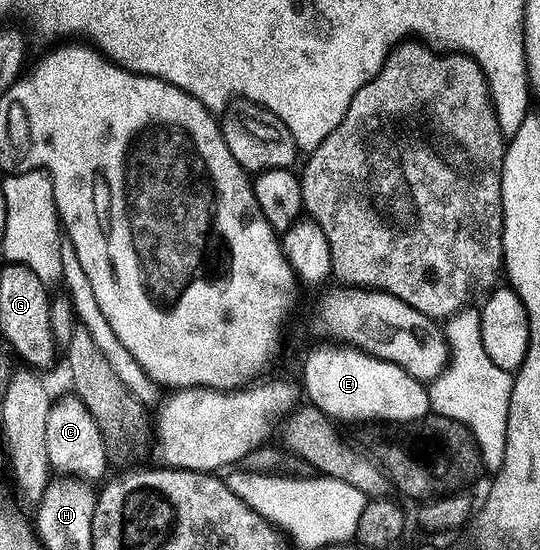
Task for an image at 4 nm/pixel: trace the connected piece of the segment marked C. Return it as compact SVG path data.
M66 394L52 403L49 418L45 418L45 454L47 463L56 473L83 482L99 482L107 468L107 444L105 433L88 410L86 402L74 394Z

